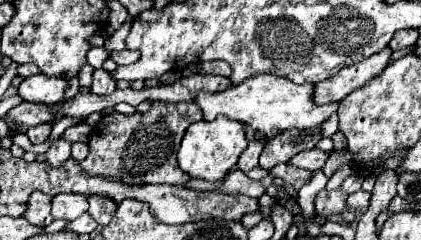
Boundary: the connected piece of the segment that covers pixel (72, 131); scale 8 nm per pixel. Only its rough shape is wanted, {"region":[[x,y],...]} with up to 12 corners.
{"region":[[79,123],[65,129],[65,141],[87,141],[91,127]]}

